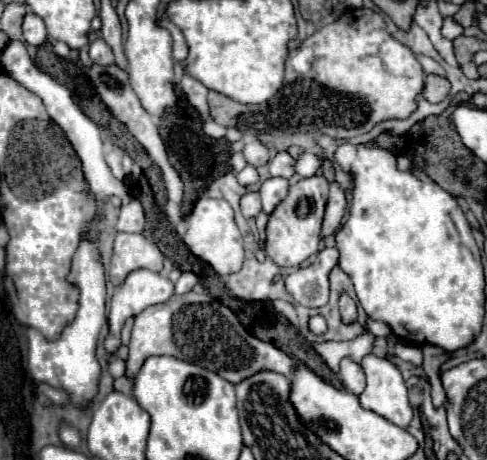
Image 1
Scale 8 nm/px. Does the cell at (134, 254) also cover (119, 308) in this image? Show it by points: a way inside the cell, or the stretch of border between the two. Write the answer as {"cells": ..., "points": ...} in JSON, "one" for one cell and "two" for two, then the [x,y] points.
{"cells":"two","points":[[114,289],[122,285],[126,277],[132,271],[136,271],[136,269],[149,269],[150,271],[164,273]]}

